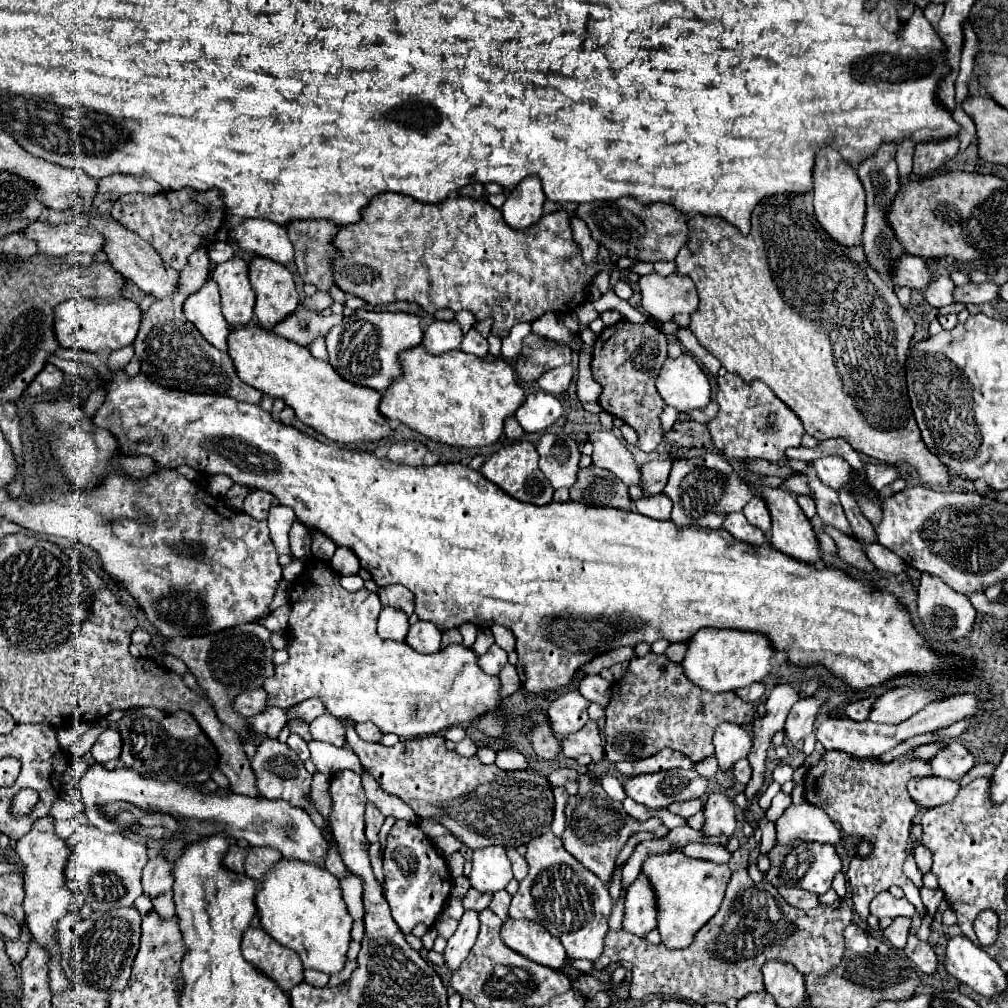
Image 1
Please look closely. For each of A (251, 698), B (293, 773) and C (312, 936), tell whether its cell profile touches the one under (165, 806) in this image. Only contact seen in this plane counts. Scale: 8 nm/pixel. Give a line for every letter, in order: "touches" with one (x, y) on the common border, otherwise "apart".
A: apart
B: touches (298, 807)
C: touches (302, 861)

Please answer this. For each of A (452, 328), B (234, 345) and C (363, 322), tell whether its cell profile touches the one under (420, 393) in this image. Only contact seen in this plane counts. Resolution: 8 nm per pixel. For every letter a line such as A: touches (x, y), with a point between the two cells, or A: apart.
A: touches (435, 353)
B: touches (380, 411)
C: touches (400, 365)

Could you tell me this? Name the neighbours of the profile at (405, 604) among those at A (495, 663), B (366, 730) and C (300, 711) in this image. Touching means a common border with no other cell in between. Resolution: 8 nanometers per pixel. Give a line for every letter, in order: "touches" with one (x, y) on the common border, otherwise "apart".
A: apart
B: apart
C: apart

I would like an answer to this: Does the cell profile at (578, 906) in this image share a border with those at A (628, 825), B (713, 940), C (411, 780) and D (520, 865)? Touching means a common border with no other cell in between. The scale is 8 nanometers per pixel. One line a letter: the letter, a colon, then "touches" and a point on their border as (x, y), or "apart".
A: touches (582, 863)
B: touches (603, 946)
C: touches (536, 837)
D: touches (528, 868)

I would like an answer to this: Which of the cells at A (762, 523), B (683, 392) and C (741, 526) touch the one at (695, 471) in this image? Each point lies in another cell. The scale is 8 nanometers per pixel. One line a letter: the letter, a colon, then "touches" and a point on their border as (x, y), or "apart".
A: touches (747, 501)
B: apart
C: touches (728, 514)

